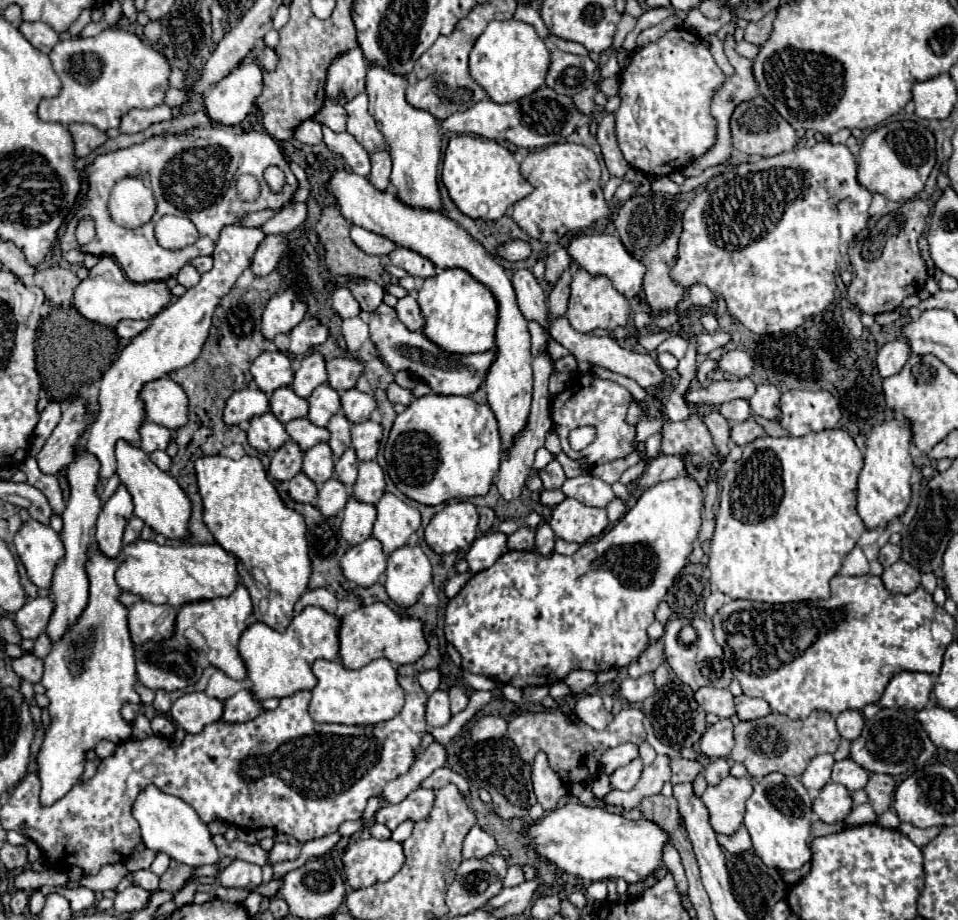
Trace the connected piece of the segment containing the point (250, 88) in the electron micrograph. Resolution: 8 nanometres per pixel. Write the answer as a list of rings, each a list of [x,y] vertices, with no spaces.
[[[241,63],[223,81],[211,87],[205,97],[205,111],[213,123],[239,125],[261,95],[263,77],[257,63]]]

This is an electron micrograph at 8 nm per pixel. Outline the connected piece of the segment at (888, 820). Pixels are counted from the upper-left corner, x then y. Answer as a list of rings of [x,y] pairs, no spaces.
[[[893,809],[885,811],[885,813],[877,819],[877,823],[883,825],[883,827],[889,827],[889,829],[897,829],[897,827],[901,825],[901,821],[899,821],[899,817],[897,817],[897,813],[895,813]]]

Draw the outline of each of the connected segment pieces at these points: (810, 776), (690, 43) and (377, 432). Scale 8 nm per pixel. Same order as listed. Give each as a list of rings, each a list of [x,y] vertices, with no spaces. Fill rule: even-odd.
[[[817,755],[813,757],[813,761],[807,765],[805,773],[801,775],[801,783],[805,785],[805,789],[813,789],[813,791],[819,791],[831,777],[831,767],[833,767],[835,759],[833,755]]]
[[[679,27],[667,31],[657,43],[635,49],[631,53],[627,67],[619,75],[619,97],[621,105],[617,109],[617,143],[625,161],[651,177],[671,175],[681,171],[687,163],[701,157],[715,143],[715,119],[709,113],[711,99],[715,91],[723,85],[725,75],[713,61],[707,45],[701,37]]]
[[[363,421],[363,423],[353,425],[351,439],[353,439],[353,449],[357,453],[357,459],[359,461],[375,459],[381,437],[383,437],[383,427],[379,423]]]

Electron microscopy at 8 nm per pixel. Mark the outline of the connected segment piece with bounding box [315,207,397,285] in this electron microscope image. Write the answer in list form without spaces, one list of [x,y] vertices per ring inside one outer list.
[[[323,207],[321,211],[321,219],[315,227],[319,243],[325,249],[325,265],[333,275],[353,275],[353,277],[365,277],[365,279],[373,279],[379,285],[387,285],[387,283],[397,283],[397,279],[393,275],[389,275],[383,265],[381,265],[381,257],[373,257],[363,253],[361,249],[357,249],[357,245],[351,241],[349,237],[349,229],[351,223],[345,221],[345,217],[341,217],[337,207]]]

